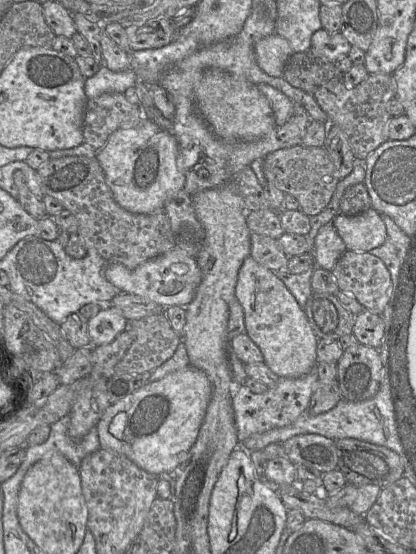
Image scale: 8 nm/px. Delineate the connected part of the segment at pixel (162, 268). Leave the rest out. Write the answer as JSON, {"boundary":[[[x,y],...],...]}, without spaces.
{"boundary":[[[178,247],[133,269],[128,269],[118,263],[109,263],[104,275],[121,292],[146,298],[163,308],[187,307],[194,299],[196,290],[202,280],[202,272],[195,258],[190,257]]]}

